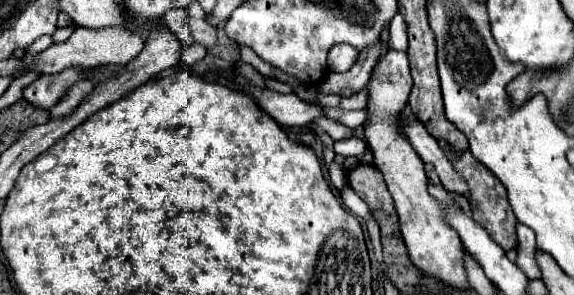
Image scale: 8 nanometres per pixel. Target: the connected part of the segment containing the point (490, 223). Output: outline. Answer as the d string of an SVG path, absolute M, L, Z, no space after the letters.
M441 143L439 145L443 147L445 155L453 161L453 167L457 169L457 173L469 183L471 187L471 213L473 213L473 219L493 237L493 241L497 241L497 245L501 245L501 249L509 251L513 247L517 247L517 233L515 233L515 215L511 211L511 205L507 201L507 191L503 187L503 183L485 167L481 165L469 151L461 153L459 157L453 157L451 149L447 147L447 143Z

